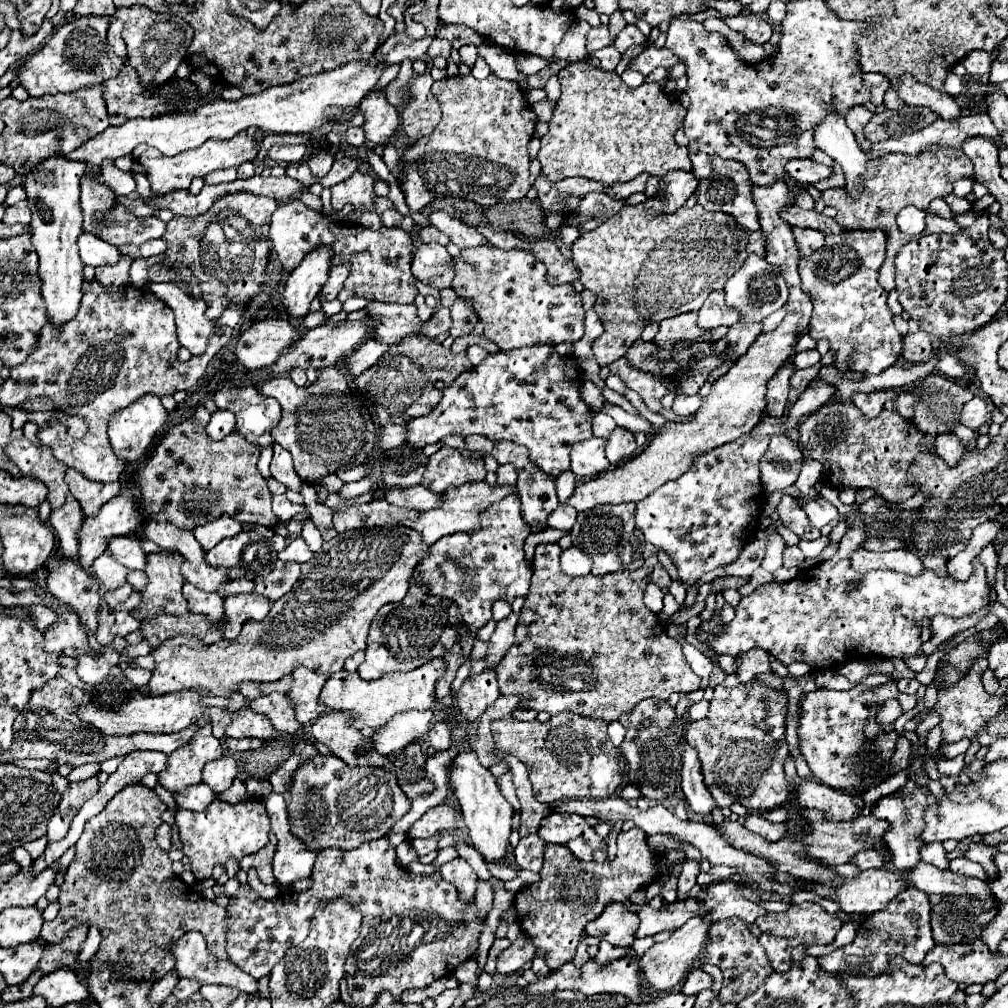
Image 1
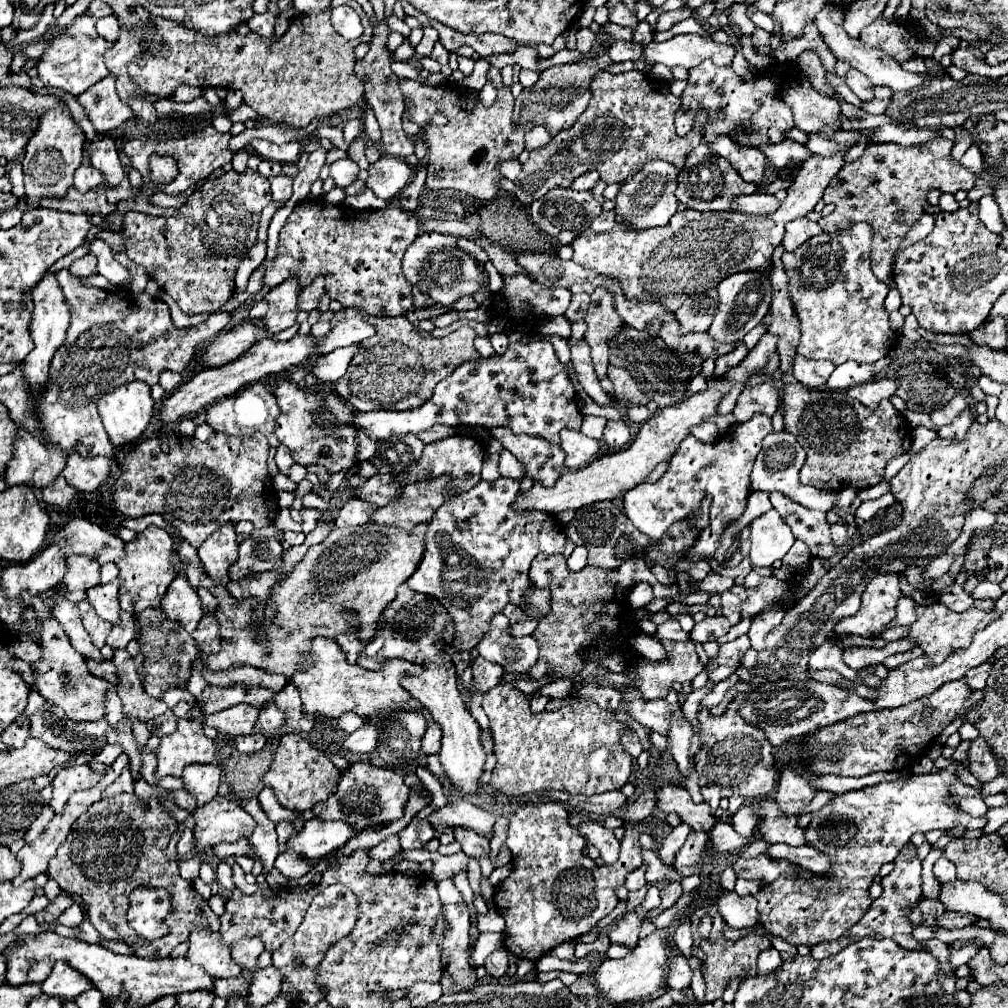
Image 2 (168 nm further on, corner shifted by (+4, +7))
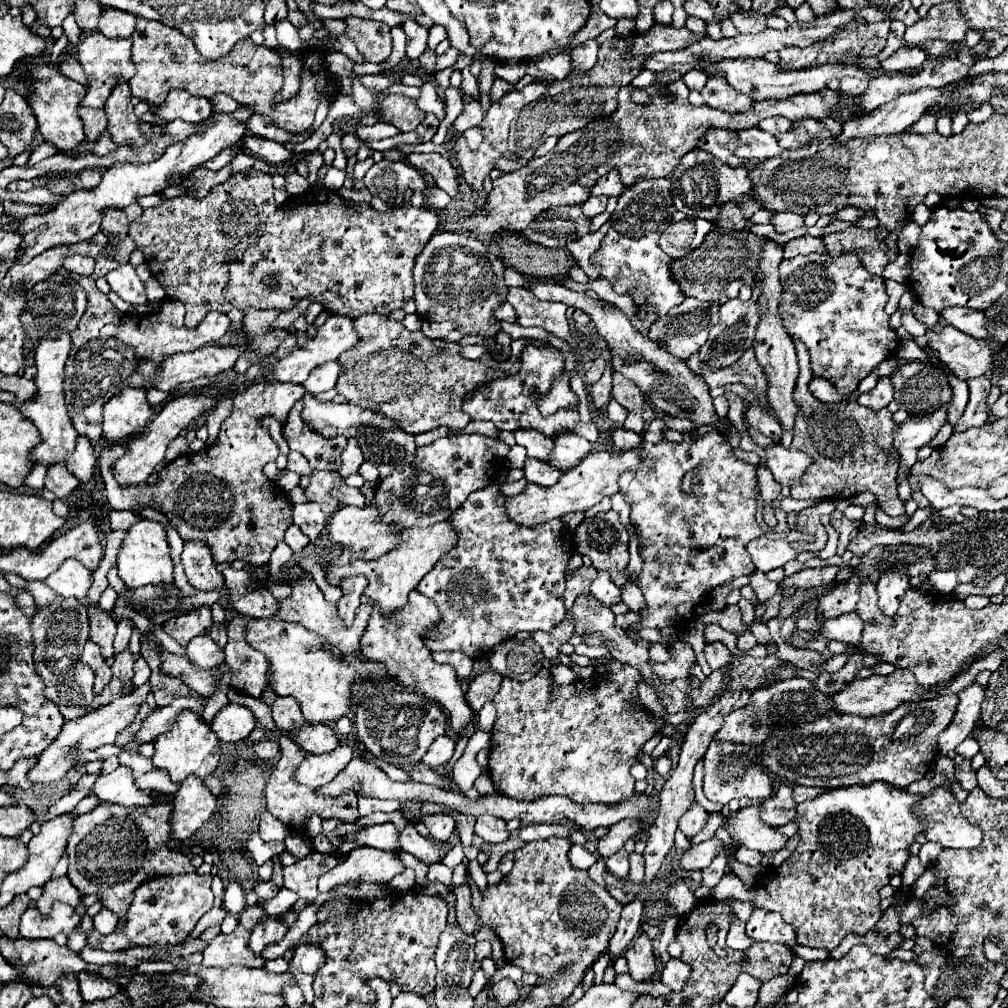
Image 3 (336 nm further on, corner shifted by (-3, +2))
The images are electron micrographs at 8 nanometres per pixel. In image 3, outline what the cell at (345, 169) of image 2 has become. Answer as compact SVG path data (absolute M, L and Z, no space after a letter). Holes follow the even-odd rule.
M329 168L327 176L325 176L325 188L329 190L339 190L345 182L345 170L337 170L337 168Z

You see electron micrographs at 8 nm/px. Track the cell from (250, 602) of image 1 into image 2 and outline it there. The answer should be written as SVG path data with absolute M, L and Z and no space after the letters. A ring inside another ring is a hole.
M214 613L200 619L200 623L198 623L196 631L192 633L192 637L194 637L194 643L196 643L198 653L202 657L220 651L218 649L218 631L220 631L220 627L218 627L218 621L216 621Z

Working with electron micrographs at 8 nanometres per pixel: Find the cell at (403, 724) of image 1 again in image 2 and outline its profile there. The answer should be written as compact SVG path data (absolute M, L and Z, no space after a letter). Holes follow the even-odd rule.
M364 723L358 731L350 733L342 741L340 749L354 753L372 753L376 749L376 737L378 737L378 727L372 723Z

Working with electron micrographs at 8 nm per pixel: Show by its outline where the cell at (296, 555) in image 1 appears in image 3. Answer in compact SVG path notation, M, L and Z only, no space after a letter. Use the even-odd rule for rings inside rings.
M293 524L293 526L285 532L285 542L289 544L289 548L291 548L295 554L299 554L299 552L309 544L309 538Z

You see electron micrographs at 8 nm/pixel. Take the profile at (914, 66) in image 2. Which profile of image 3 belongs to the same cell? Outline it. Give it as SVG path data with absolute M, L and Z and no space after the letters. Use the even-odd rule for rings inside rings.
M901 48L895 54L891 54L887 60L883 60L883 68L887 72L909 72L919 70L927 60L927 54L919 48Z

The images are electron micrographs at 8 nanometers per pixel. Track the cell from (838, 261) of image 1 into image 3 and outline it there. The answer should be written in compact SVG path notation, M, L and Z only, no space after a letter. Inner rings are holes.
M845 252L841 256L795 256L793 260L781 262L779 274L785 290L779 304L783 326L789 336L799 338L809 348L813 374L829 378L839 390L839 394L851 394L853 390L857 390L859 382L867 374L871 374L883 360L897 352L895 348L899 346L899 336L889 326L889 314L883 310L887 304L885 282L881 276L873 276L865 270L857 252Z

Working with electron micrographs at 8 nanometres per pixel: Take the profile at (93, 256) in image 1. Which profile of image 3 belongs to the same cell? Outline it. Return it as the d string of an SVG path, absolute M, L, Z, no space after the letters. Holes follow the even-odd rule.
M129 262L127 264L119 264L105 278L107 278L111 290L117 292L131 306L137 306L137 304L145 304L147 302L145 286L143 286L143 282L139 280L135 268Z

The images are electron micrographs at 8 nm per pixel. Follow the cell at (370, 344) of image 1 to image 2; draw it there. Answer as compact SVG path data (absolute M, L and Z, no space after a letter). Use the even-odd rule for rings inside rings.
M356 345L334 349L332 353L318 357L310 367L302 367L302 369L294 371L292 379L296 383L300 383L300 381L304 381L306 373L314 373L314 377L318 377L320 381L334 383L336 379L340 379L346 373L346 367L348 367L350 359L354 357L354 349L356 349Z

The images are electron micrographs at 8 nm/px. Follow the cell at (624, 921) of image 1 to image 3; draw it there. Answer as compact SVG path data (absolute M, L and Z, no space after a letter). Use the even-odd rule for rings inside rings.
M645 932L635 936L631 948L625 950L623 958L629 964L629 974L637 982L649 980L653 976L653 972L657 970L655 954L653 954L653 944L651 944L651 940L649 940L649 936Z

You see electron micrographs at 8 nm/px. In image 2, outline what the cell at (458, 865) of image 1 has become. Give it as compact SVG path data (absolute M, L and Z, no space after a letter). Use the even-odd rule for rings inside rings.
M444 879L442 883L438 883L438 893L440 893L440 901L442 901L442 909L444 909L444 939L442 939L442 969L454 979L456 987L460 991L470 991L474 989L478 977L476 977L476 971L470 967L468 959L470 959L470 953L468 953L468 947L470 947L470 935L468 935L468 929L470 929L470 913L466 909L466 903L460 895L460 891L454 887L452 879Z

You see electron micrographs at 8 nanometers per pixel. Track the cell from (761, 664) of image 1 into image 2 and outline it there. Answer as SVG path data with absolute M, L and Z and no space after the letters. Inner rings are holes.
M740 635L738 639L730 641L730 643L722 643L720 651L716 657L712 657L706 665L708 671L708 681L710 683L718 683L726 677L730 677L736 667L740 665L740 657L750 649L750 639L746 635Z

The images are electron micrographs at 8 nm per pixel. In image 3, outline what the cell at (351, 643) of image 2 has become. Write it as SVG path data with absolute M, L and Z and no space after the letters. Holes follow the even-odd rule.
M295 564L295 566L289 566L287 568L287 584L297 592L297 594L291 594L287 598L283 598L283 602L279 602L279 610L275 612L273 618L277 620L287 620L287 622L295 622L295 624L301 624L305 626L307 630L313 630L317 634L321 634L325 638L325 648L331 650L335 656L339 654L353 654L357 656L359 660L365 660L361 650L359 650L359 640L367 628L367 622L369 622L371 616L371 610L373 606L371 604L361 604L356 611L356 616L352 626L345 626L343 620L337 616L337 606L327 602L323 592L317 588L315 580L313 578L307 578L305 572Z

